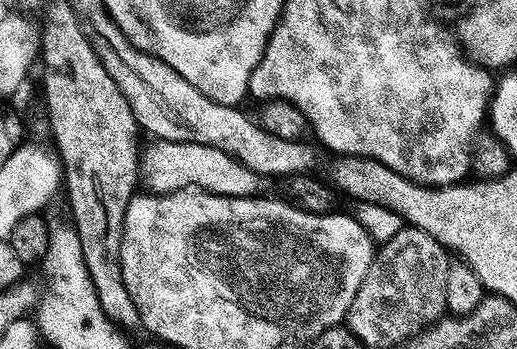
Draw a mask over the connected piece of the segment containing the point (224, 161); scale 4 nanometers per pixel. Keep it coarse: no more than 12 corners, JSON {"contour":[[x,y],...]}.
{"contour":[[149,141],[149,194],[259,195],[261,175],[197,142]]}

